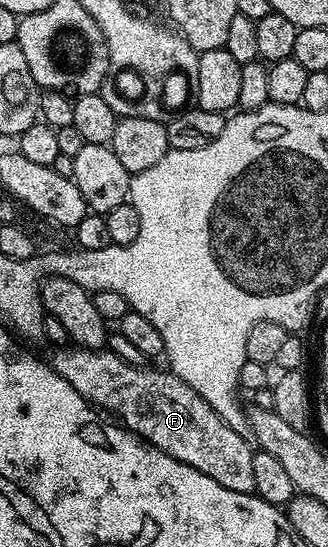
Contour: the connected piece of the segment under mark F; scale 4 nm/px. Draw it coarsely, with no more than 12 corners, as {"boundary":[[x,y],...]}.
{"boundary":[[107,348],[50,364],[129,433],[254,493],[254,452],[171,371]]}

